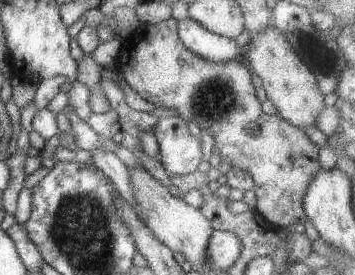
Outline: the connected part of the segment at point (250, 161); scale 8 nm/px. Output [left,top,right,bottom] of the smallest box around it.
[115,17,323,229]

